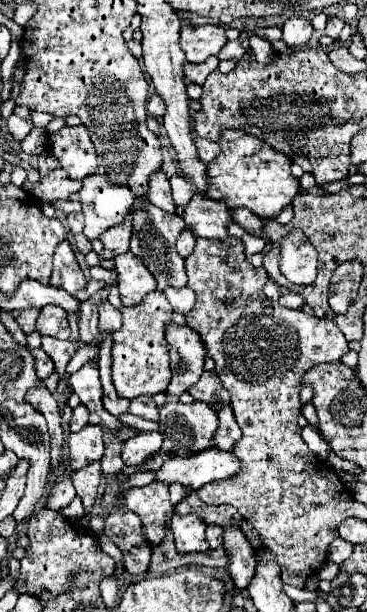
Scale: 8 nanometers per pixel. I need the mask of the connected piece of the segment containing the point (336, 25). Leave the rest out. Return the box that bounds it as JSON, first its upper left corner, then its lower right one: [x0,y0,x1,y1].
[324,16,344,38]

